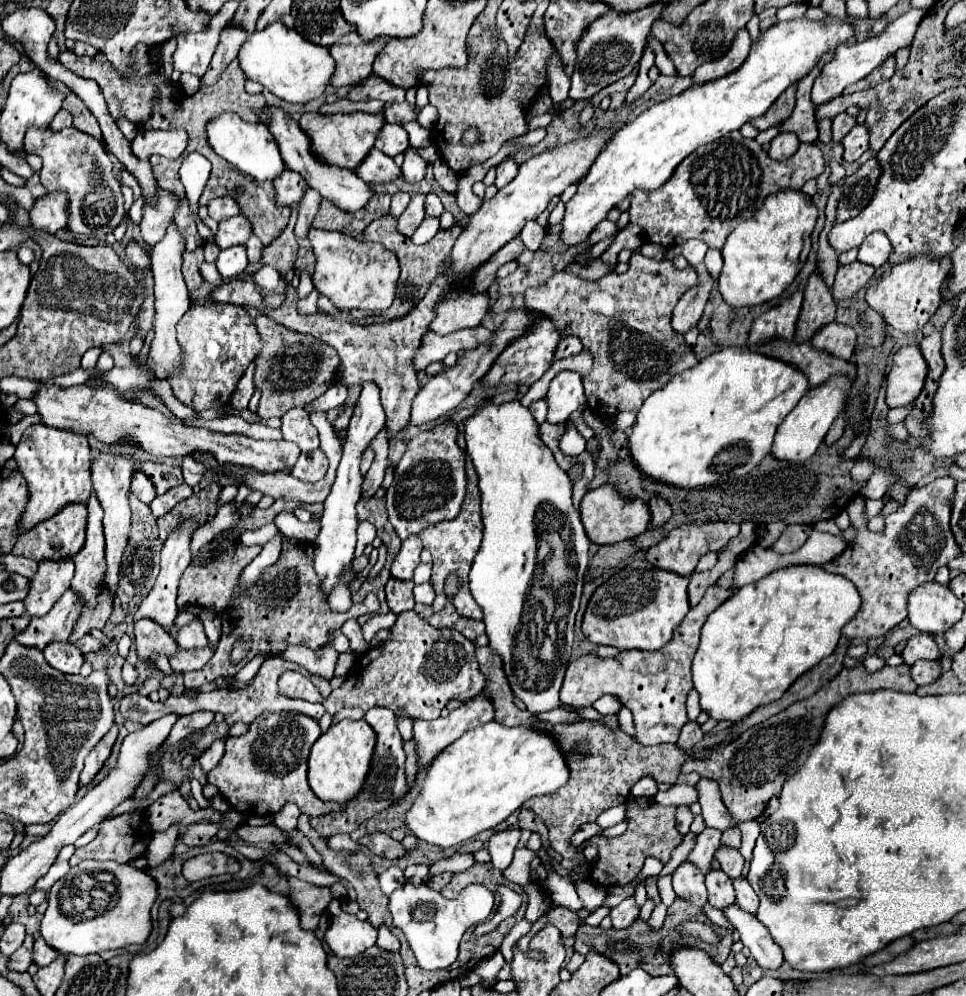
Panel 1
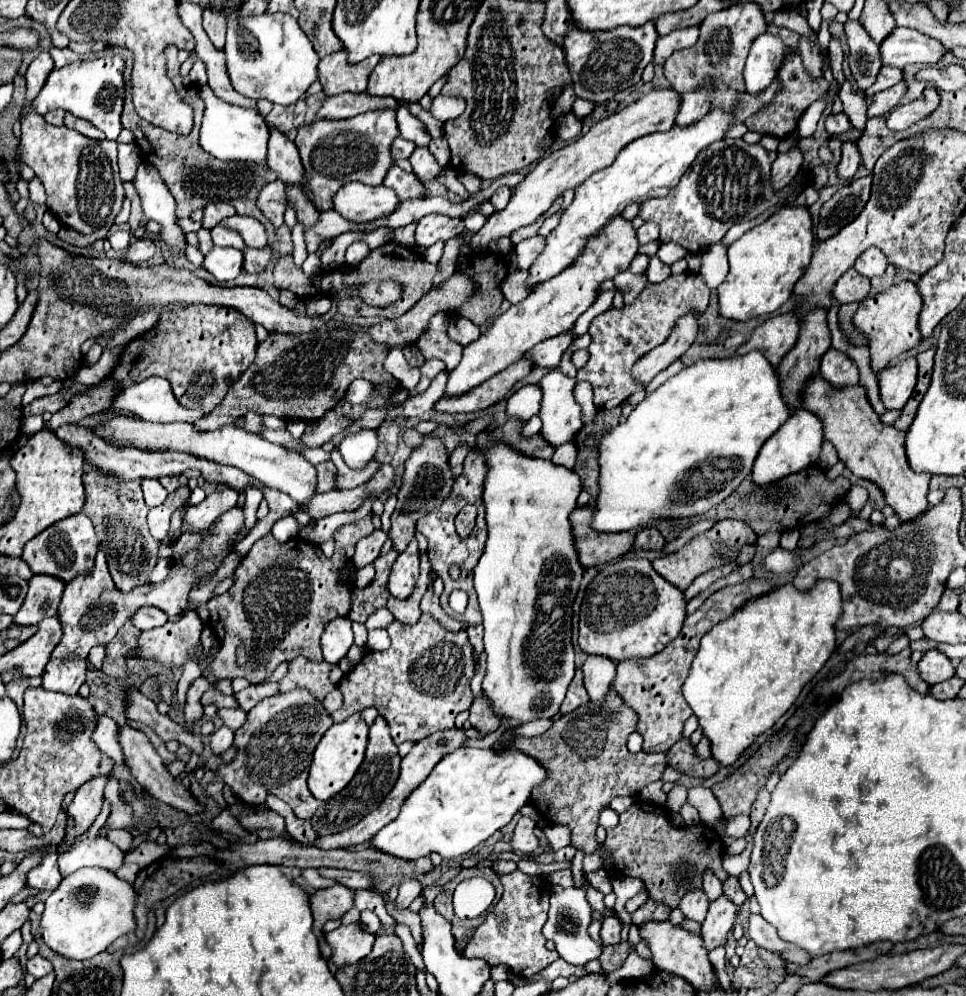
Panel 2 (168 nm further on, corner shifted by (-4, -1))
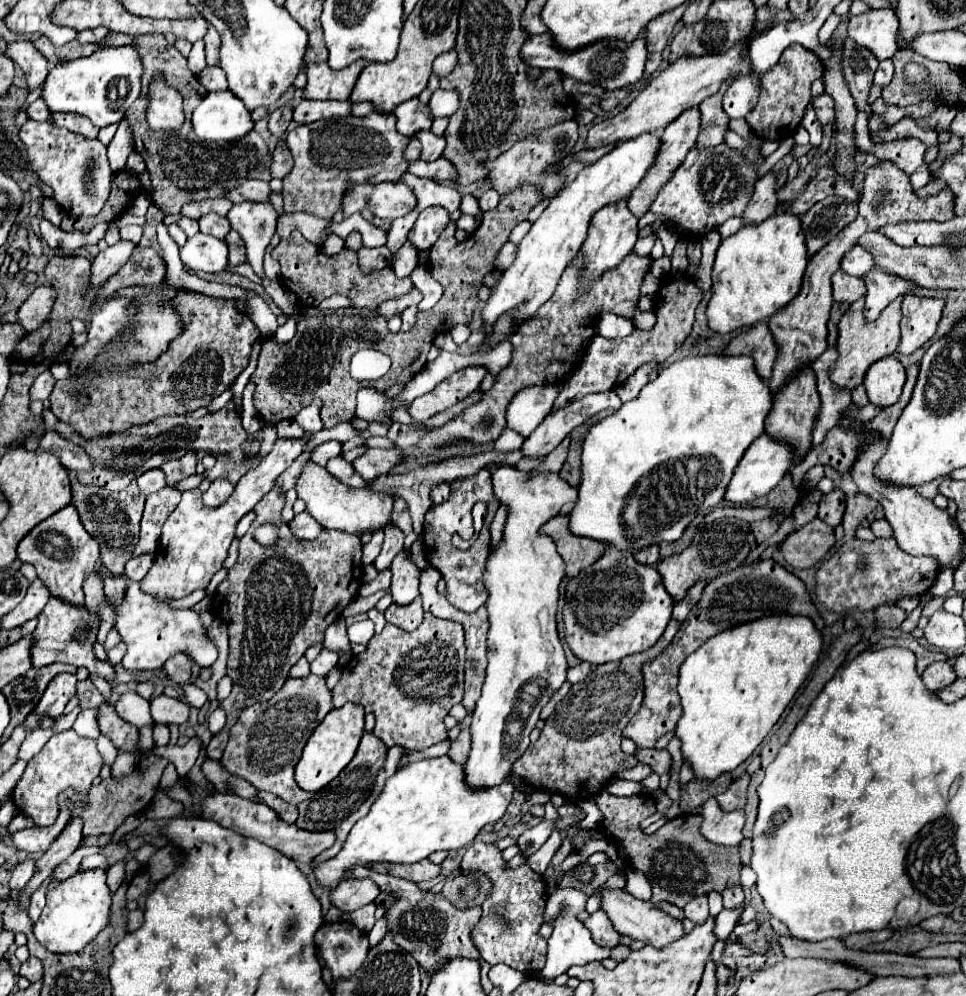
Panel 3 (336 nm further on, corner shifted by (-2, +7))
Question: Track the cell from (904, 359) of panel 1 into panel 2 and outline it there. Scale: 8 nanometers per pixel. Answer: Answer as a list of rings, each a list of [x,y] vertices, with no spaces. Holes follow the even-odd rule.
[[[907,357],[895,367],[883,369],[879,377],[879,391],[883,405],[887,409],[905,407],[907,399],[913,395],[913,387],[917,385],[917,359]]]

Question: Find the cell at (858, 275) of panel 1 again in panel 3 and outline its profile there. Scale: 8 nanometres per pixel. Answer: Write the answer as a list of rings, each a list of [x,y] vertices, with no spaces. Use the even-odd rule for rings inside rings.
[[[843,271],[833,273],[833,301],[853,303],[865,295],[865,283],[859,277],[851,277]]]

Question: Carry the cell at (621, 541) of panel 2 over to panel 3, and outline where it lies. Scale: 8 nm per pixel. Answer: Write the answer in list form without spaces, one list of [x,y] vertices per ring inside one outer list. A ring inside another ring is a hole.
[[[555,515],[549,519],[547,525],[543,525],[543,535],[551,535],[557,543],[557,551],[565,561],[565,575],[571,579],[587,565],[595,563],[607,549],[607,545],[587,539],[587,537],[575,537],[567,529],[567,515]]]

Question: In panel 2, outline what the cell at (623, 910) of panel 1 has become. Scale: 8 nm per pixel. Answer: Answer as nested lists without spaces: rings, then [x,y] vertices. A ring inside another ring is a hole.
[[[605,917],[603,919],[603,927],[601,927],[601,939],[603,945],[611,945],[611,943],[619,943],[621,941],[621,919],[619,917]]]

